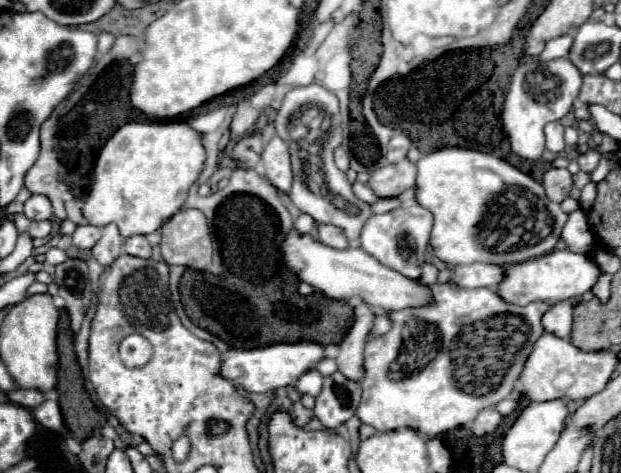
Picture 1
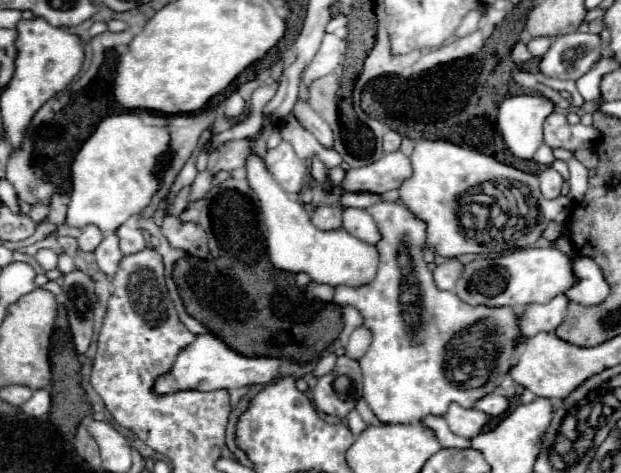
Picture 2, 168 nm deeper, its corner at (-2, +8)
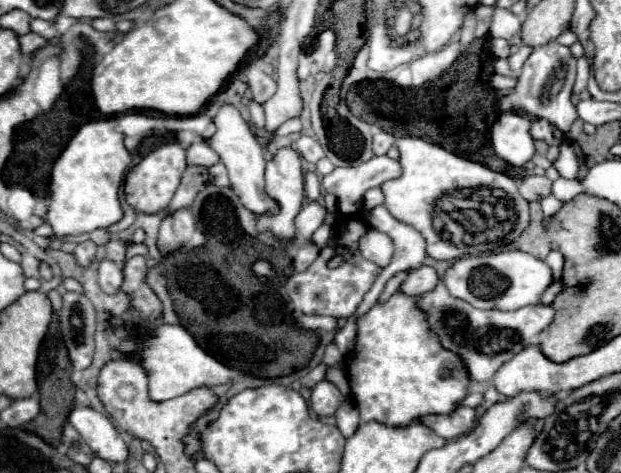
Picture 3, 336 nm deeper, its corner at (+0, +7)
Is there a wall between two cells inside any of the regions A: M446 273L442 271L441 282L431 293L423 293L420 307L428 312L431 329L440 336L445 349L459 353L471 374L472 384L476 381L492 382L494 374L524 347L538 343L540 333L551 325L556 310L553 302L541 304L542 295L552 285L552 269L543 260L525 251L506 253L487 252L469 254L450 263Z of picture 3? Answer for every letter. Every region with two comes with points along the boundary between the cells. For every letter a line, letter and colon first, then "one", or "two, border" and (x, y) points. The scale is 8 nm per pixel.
A: two, border (441, 281), (453, 296), (463, 299), (477, 308), (512, 310), (525, 304), (540, 304)

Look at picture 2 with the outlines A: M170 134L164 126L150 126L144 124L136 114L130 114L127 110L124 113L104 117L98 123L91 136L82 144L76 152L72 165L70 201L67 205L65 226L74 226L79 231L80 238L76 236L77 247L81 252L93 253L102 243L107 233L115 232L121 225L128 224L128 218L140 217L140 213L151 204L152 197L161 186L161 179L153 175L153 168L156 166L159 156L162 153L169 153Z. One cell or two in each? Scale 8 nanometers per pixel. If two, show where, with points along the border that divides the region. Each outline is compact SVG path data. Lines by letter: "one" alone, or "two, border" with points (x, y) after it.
A: two, border (79, 231), (85, 225), (91, 223), (96, 225), (105, 234)

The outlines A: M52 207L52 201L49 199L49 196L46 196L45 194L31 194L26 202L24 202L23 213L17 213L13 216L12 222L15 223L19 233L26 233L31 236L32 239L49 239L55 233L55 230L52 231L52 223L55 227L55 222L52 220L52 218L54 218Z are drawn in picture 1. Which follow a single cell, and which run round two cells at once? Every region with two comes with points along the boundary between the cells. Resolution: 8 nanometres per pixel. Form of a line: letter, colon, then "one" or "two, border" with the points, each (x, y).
A: two, border (21, 214), (33, 220), (51, 219)

